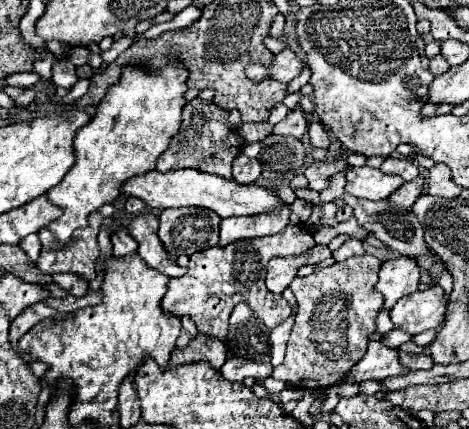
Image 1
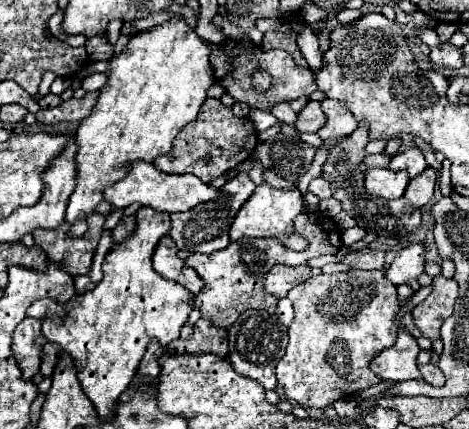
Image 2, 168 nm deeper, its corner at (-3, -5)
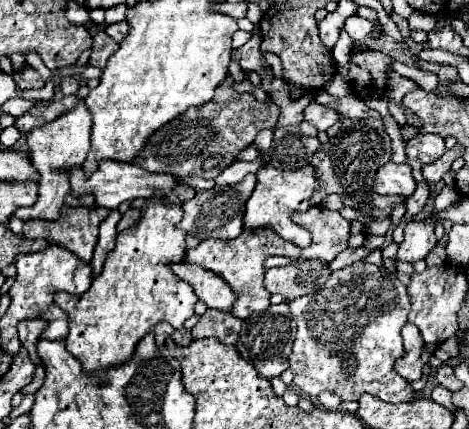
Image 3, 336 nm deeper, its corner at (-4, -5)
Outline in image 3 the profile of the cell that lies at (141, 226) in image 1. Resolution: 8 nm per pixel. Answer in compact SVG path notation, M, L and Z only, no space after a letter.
M186 261L180 263L170 263L170 269L184 279L186 283L190 283L194 287L194 293L200 301L204 301L208 307L212 309L220 309L220 311L228 311L232 307L232 299L234 293L232 289L220 279L216 277L212 271L208 269L200 269L198 265L190 265Z

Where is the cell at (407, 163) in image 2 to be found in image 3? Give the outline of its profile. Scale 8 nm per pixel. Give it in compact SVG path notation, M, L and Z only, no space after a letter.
M414 135L406 145L406 157L418 159L420 163L432 163L442 157L444 153L444 141L440 141L438 135Z

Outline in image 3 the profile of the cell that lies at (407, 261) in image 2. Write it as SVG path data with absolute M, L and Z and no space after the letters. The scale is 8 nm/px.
M412 221L404 229L404 241L400 243L396 261L420 261L424 259L436 245L436 235L434 235L434 225Z

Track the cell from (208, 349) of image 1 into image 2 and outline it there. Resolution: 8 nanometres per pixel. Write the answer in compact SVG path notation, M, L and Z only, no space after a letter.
M199 319L187 339L175 339L167 345L171 353L213 353L227 357L227 329L215 327L209 319Z

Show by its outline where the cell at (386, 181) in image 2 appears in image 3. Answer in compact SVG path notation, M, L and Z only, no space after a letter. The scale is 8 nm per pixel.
M386 163L378 169L374 177L374 191L378 195L412 195L416 189L416 181L412 177L410 165Z

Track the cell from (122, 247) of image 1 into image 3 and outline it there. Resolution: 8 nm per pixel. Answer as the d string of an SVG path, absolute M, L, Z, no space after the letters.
M128 209L128 211L122 215L120 223L118 223L118 233L122 233L122 231L128 229L128 227L132 227L138 219L140 219L140 211L138 211L138 209Z

